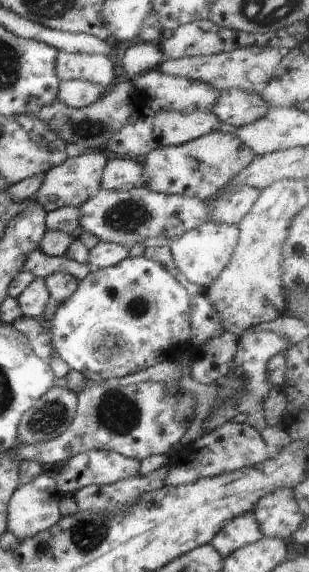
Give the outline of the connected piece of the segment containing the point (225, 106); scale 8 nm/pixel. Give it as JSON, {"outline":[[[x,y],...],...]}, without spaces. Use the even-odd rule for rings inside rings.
{"outline":[[[229,89],[219,92],[217,101],[209,112],[213,113],[219,122],[237,129],[263,117],[268,107],[260,95],[245,93],[241,89]]]}

